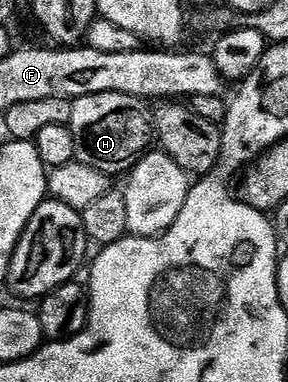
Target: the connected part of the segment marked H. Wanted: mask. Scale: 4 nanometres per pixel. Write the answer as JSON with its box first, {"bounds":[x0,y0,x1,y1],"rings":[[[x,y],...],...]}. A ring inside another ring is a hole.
{"bounds":[68,93,156,177],"rings":[[[92,93],[73,100],[68,126],[75,139],[75,160],[111,177],[129,172],[156,143],[153,110],[147,100],[128,93]]]}

